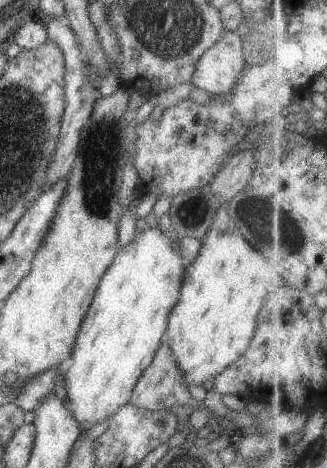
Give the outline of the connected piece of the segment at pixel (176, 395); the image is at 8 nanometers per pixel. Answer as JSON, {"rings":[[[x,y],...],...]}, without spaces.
{"rings":[[[166,337],[162,339],[160,345],[156,348],[148,367],[144,368],[144,371],[142,371],[137,379],[127,403],[150,411],[170,410],[170,407],[174,407],[174,405],[192,407],[192,410],[194,410],[194,407],[202,407],[202,405],[194,403],[194,399],[188,394],[183,375],[180,373]]]}

